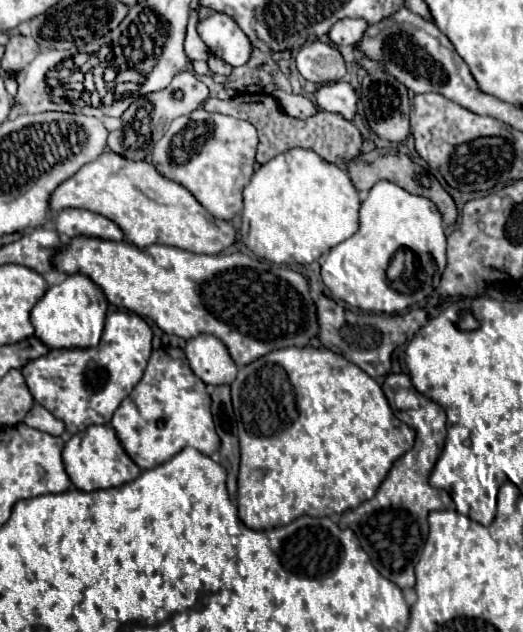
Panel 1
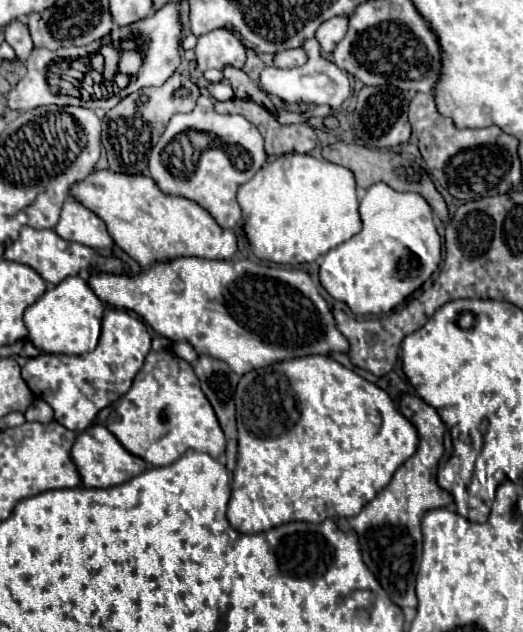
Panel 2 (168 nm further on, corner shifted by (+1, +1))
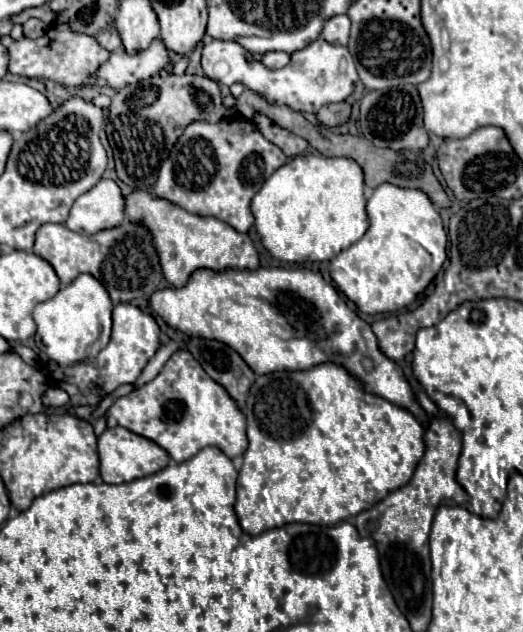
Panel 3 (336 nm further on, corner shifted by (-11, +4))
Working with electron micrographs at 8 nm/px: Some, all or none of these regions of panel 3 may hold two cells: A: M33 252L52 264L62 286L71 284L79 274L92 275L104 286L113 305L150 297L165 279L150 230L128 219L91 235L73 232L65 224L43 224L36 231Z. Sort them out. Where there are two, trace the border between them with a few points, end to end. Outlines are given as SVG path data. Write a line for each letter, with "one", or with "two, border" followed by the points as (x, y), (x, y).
A: one

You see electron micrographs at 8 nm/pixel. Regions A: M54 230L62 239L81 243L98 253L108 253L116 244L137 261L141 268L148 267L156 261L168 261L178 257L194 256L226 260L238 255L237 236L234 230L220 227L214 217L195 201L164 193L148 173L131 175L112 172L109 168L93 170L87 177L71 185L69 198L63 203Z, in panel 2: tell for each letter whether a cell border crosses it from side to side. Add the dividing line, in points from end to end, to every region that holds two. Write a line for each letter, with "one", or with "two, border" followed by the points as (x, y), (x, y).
A: two, border (69, 198), (74, 198), (89, 208), (104, 223), (115, 243)

